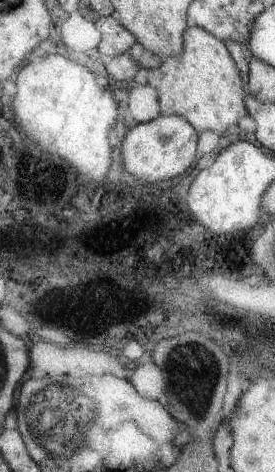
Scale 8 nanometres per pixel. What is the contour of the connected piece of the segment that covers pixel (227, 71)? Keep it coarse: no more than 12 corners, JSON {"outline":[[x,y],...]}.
{"outline":[[201,27],[146,69],[160,116],[226,134],[244,87],[225,43]]}

